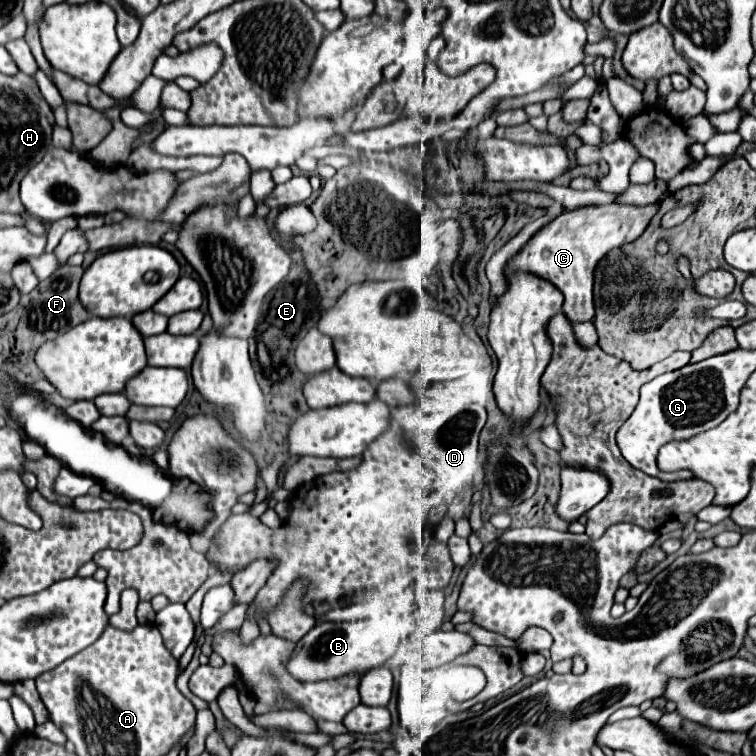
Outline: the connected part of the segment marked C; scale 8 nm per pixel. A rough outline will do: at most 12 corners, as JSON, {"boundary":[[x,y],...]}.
{"boundary":[[583,206],[545,224],[505,274],[561,290],[591,322],[593,270],[637,240],[655,206]]}

